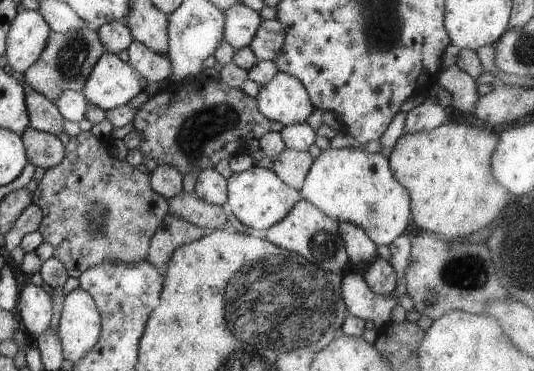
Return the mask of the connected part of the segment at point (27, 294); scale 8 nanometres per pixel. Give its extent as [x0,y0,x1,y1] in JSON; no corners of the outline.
[16,284,53,338]

